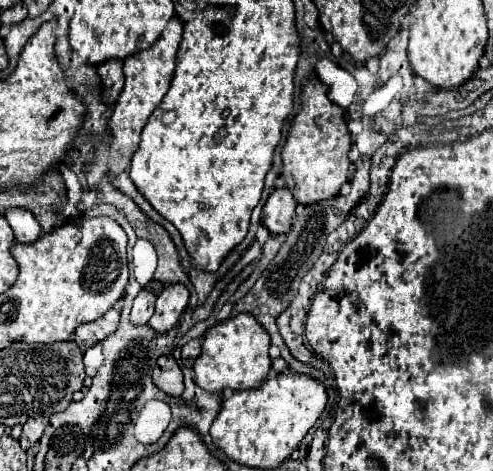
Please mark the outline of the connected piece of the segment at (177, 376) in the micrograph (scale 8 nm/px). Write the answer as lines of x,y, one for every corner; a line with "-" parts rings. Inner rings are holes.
161,356
157,360
153,380
163,392
171,396
181,396
183,392
183,372
173,356

